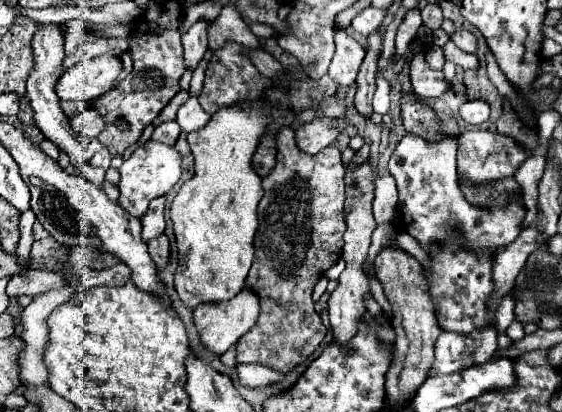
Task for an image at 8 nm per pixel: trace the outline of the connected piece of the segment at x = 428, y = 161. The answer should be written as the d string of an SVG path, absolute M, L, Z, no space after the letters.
M408 133L396 147L388 169L398 185L398 199L402 207L402 227L420 241L424 249L430 249L430 243L444 239L444 229L448 225L458 225L462 229L462 245L472 251L490 249L496 251L512 243L520 235L520 225L524 221L524 205L514 199L506 209L492 207L490 211L472 207L466 203L457 176L457 137L447 136L438 141L428 141L420 135Z

